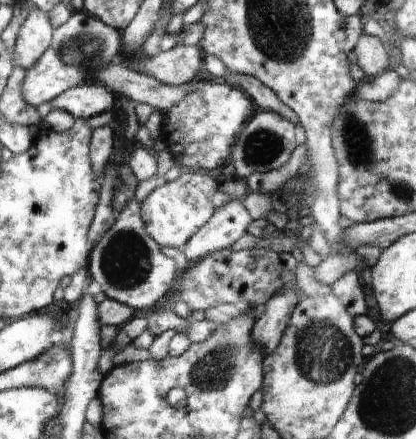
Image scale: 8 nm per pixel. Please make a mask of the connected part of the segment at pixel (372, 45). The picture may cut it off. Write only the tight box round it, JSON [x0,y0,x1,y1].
[353,32,389,77]

